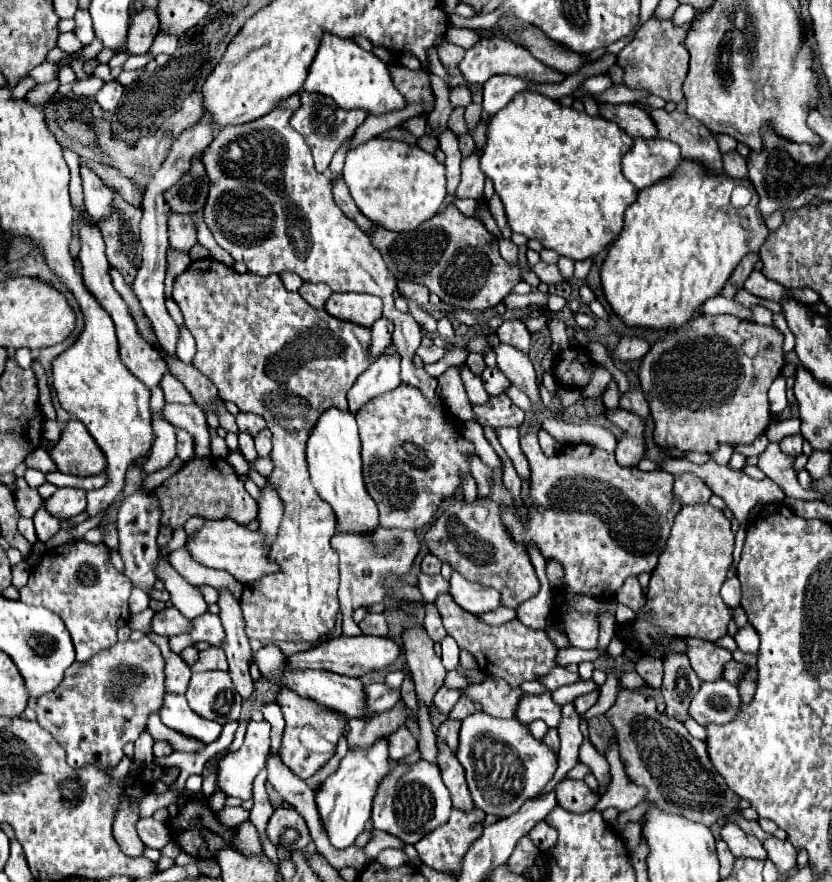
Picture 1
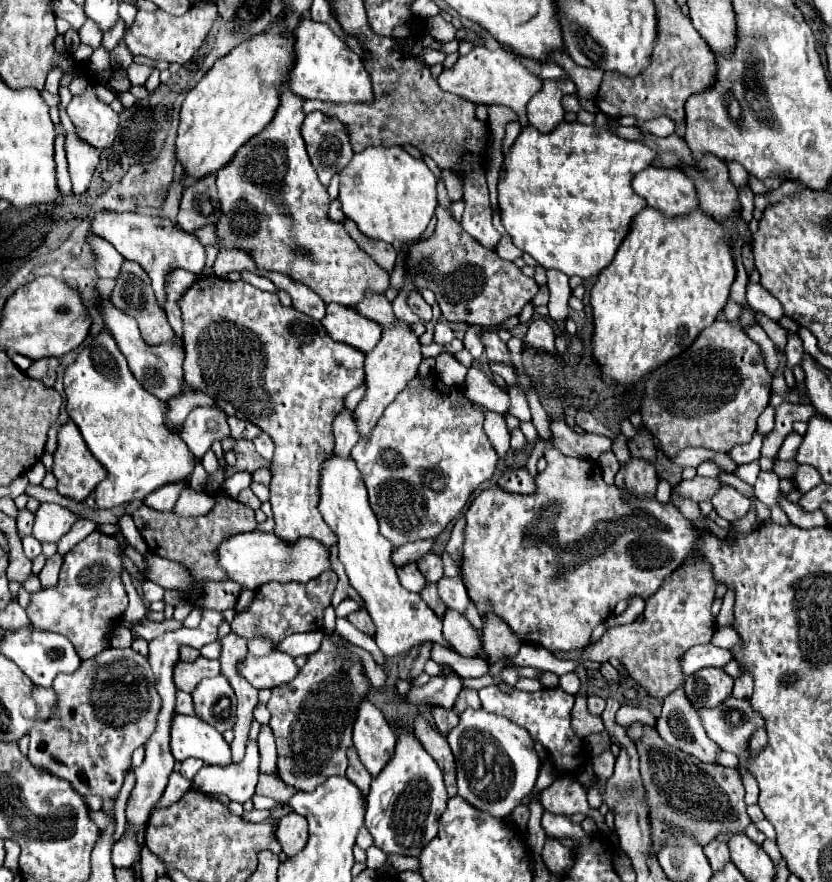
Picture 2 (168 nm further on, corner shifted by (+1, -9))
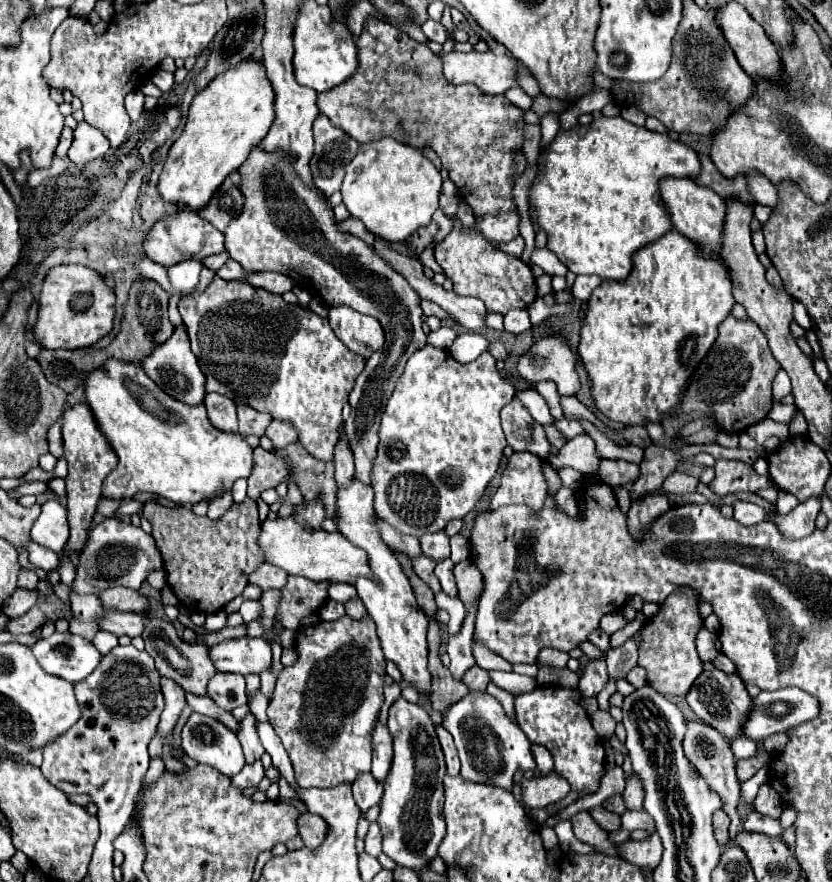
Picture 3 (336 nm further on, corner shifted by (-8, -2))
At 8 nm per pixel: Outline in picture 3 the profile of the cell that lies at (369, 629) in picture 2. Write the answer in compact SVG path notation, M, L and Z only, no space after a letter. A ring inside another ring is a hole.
M359 597L349 599L349 601L345 603L345 611L347 611L349 617L355 617L355 619L367 617L367 609L365 609L365 605L363 605L363 601L361 601Z

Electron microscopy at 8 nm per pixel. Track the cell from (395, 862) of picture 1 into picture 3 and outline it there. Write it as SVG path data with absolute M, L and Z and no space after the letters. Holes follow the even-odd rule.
M371 823L371 827L369 827L369 833L365 837L365 851L371 857L377 857L383 851L381 849L381 831L379 831L379 825L377 823Z

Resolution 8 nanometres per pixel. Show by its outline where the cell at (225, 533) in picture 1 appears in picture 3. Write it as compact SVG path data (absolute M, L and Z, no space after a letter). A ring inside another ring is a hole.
M293 517L287 519L265 519L261 523L259 535L259 553L263 563L283 569L287 575L301 575L311 581L331 581L331 583L351 583L355 585L357 577L371 577L367 565L367 553L349 543L341 533L327 533L323 529L307 529L299 525Z

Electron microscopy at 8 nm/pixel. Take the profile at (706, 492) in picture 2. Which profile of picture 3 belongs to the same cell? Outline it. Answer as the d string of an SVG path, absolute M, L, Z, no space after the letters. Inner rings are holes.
M717 461L715 463L715 479L707 485L715 495L729 493L755 493L765 487L775 487L771 477L759 477L751 465L741 461Z

